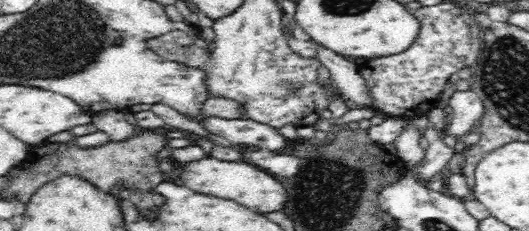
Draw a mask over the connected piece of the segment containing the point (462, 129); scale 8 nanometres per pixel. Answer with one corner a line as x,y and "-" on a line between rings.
469,89
466,92
453,92
451,97
445,102
444,107
453,110
450,124
445,128
444,136
451,136
456,141
462,141
462,137
468,134
473,124
476,122
483,112
483,104
481,100

